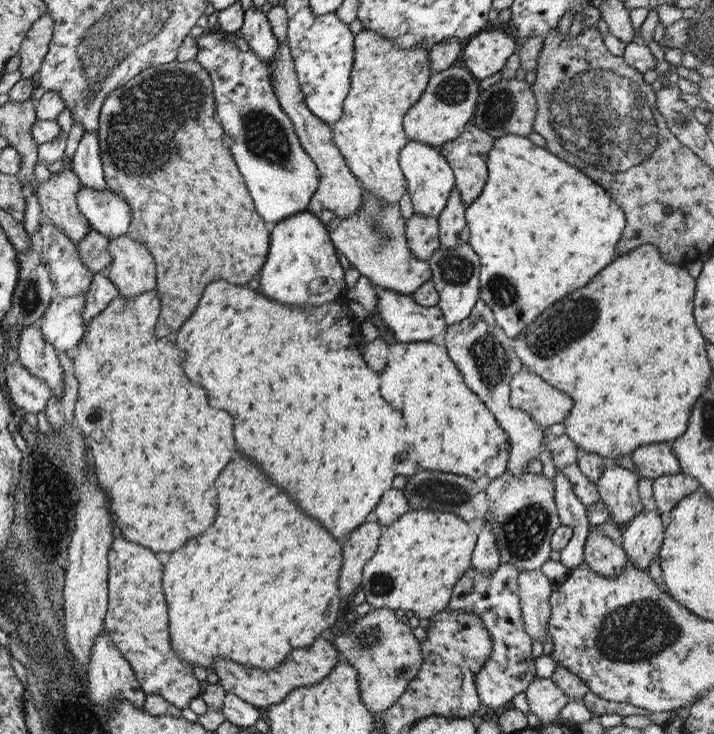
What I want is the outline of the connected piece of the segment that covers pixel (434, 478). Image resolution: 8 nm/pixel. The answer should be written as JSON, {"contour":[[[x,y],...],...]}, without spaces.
{"contour":[[[419,469],[407,477],[407,483],[400,490],[407,498],[411,509],[421,508],[421,510],[431,510],[431,512],[453,513],[467,522],[473,518],[484,518],[489,509],[489,500],[487,500],[485,490],[477,488],[470,478],[456,474]]]}

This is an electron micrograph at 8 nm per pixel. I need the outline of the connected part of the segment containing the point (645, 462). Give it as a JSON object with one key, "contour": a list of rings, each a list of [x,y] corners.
{"contour":[[[671,442],[645,444],[631,454],[637,472],[645,478],[657,478],[680,472],[679,462],[672,452]]]}

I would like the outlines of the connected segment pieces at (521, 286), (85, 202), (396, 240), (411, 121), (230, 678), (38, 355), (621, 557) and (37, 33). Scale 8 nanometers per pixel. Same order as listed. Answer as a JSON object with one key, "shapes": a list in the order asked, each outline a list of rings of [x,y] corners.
{"shapes":[[[[504,134],[499,138],[494,139],[491,149],[487,153],[486,168],[488,177],[479,193],[469,206],[464,207],[464,218],[468,228],[468,242],[471,250],[477,254],[479,258],[479,296],[483,302],[489,307],[493,314],[495,325],[504,333],[507,340],[514,341],[518,337],[519,332],[534,322],[534,319],[547,308],[551,306],[555,300],[559,300],[561,296],[583,288],[601,268],[605,268],[615,256],[615,244],[619,242],[621,232],[624,227],[625,218],[623,218],[623,210],[619,210],[619,206],[615,206],[611,202],[611,198],[603,192],[603,188],[595,186],[595,182],[587,180],[587,176],[579,174],[579,170],[567,166],[563,160],[555,158],[553,154],[545,152],[543,148],[531,144],[527,137],[522,137],[515,134]]],[[[80,186],[76,203],[90,230],[109,239],[126,234],[130,225],[131,210],[125,200],[121,200],[109,188],[93,190]]],[[[363,192],[361,208],[353,216],[347,216],[347,218],[333,217],[326,224],[326,230],[336,252],[343,254],[350,266],[355,268],[360,276],[367,277],[370,280],[370,284],[375,287],[395,291],[402,295],[409,295],[424,282],[430,280],[431,273],[429,272],[428,262],[425,260],[415,260],[413,254],[407,248],[405,220],[400,215],[398,202],[395,202],[395,204],[383,204],[373,194]]],[[[451,66],[437,74],[430,74],[425,90],[403,115],[402,126],[408,140],[423,142],[440,147],[445,142],[455,140],[475,111],[480,88],[478,80],[465,67]]],[[[319,634],[309,646],[293,648],[289,654],[271,670],[263,668],[245,668],[241,664],[235,664],[227,658],[215,658],[213,660],[213,670],[217,675],[218,684],[223,687],[225,693],[235,694],[243,702],[255,706],[255,708],[265,711],[267,706],[279,704],[283,697],[299,686],[311,686],[319,682],[323,676],[327,676],[333,666],[337,665],[341,655],[329,641],[326,635]]],[[[23,328],[19,334],[17,362],[37,379],[42,379],[55,398],[63,392],[62,368],[53,348],[41,338],[38,328]]],[[[592,530],[583,544],[583,560],[597,576],[617,578],[625,566],[626,554],[619,541],[612,541],[601,530]]],[[[43,12],[25,33],[25,38],[19,45],[19,72],[21,79],[35,77],[41,61],[48,51],[49,41],[53,32],[53,20],[47,12]]]]}

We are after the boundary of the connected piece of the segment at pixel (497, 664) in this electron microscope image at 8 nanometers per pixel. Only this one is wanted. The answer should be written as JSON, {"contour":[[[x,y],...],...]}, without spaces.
{"contour":[[[505,562],[497,564],[489,576],[479,574],[469,566],[453,586],[447,604],[447,608],[451,610],[465,609],[479,615],[483,626],[491,635],[491,654],[487,662],[481,664],[481,670],[473,678],[479,700],[489,712],[509,704],[509,700],[519,692],[524,692],[535,678],[534,658],[531,656],[532,640],[523,630],[521,622],[517,575],[519,570],[515,570],[511,564]]]}

